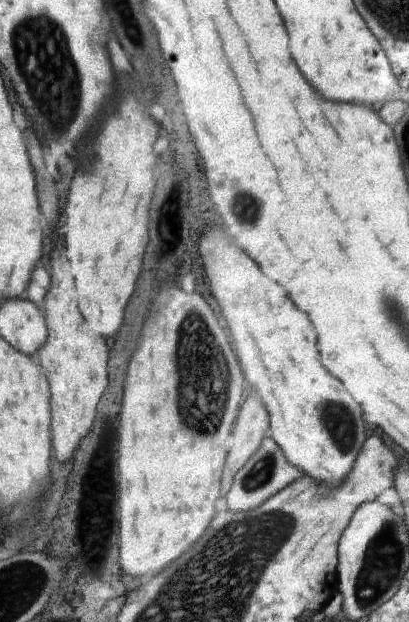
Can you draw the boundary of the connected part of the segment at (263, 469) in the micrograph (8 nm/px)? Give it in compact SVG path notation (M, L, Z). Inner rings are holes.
M265 436L258 450L250 456L248 462L236 474L234 484L232 484L230 492L226 494L226 506L234 512L248 512L248 510L260 506L261 502L282 490L287 484L304 475L300 469L297 469L297 466L288 462L283 450L274 442L274 439Z

